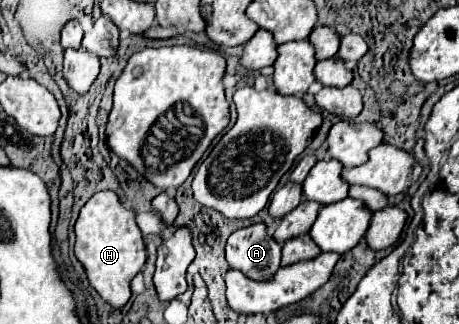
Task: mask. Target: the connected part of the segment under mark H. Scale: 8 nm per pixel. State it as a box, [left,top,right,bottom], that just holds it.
[75,192,145,308]

